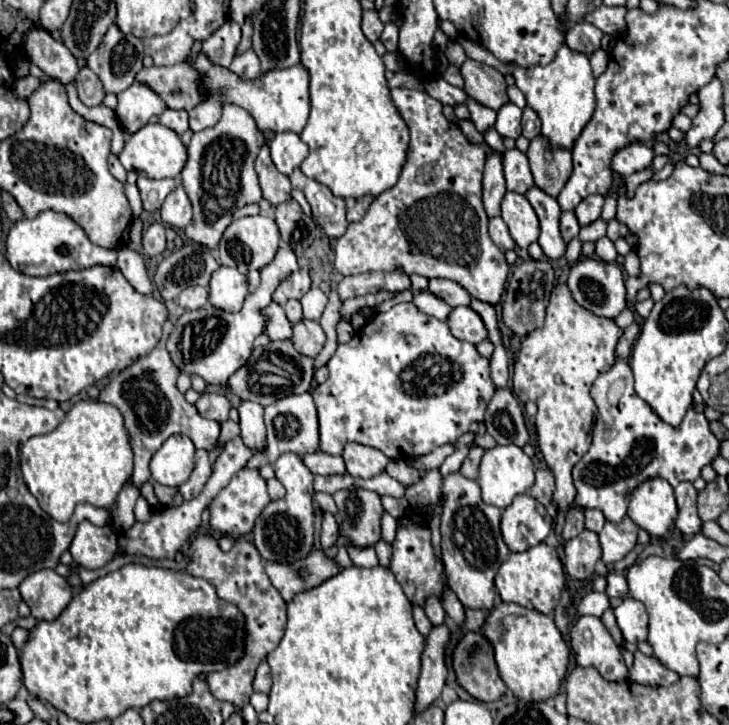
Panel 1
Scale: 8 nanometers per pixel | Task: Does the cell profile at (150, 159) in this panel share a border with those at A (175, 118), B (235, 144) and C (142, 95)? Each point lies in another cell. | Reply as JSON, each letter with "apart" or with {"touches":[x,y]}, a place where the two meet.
{"A":{"touches":[169,129]},"B":{"touches":[184,163]},"C":{"touches":[138,129]}}

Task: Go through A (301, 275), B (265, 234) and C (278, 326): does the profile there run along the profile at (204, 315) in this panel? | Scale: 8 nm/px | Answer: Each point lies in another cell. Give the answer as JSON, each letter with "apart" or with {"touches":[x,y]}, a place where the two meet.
{"A":{"touches":[282,281]},"B":{"touches":[273,257]},"C":{"touches":[267,316]}}

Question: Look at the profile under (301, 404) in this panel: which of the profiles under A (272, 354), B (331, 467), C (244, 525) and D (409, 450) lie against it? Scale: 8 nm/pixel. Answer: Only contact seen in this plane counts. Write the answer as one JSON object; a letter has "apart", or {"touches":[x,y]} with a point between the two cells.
{"A":{"touches":[285,396]},"B":{"touches":[308,450]},"C":{"touches":[251,468]},"D":{"touches":[316,421]}}

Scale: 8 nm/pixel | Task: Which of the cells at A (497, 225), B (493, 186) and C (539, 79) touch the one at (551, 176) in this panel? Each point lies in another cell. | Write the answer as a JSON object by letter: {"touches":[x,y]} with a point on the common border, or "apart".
{"A":"apart","B":"apart","C":{"touches":[553,147]}}

